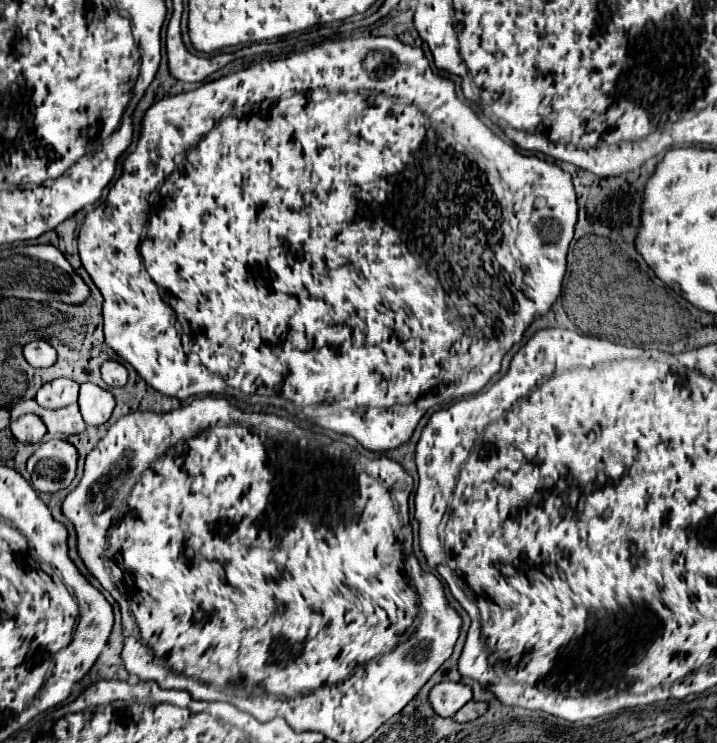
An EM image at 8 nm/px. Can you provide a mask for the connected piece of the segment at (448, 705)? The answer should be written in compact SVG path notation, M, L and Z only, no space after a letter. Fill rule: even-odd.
M460 682L436 684L430 692L430 704L440 716L454 716L470 700L472 688Z

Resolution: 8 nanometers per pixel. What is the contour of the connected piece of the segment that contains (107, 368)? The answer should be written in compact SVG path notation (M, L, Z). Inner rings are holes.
M106 360L102 364L102 380L114 388L114 386L126 386L128 382L128 372L118 360Z

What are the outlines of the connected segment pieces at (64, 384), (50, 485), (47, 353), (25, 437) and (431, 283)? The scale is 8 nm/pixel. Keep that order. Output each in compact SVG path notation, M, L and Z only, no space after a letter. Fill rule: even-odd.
M56 378L38 390L36 400L44 408L62 408L78 402L78 388L80 384L70 378Z
M50 440L28 458L32 486L40 492L58 492L68 488L76 476L78 454L66 440Z
M38 340L38 342L30 342L28 346L24 346L24 358L34 368L50 368L56 364L58 352L46 340Z
M24 414L10 424L10 430L18 442L38 444L46 436L46 424L36 414Z
M342 24L342 26L318 26L318 28L312 28L312 30L306 30L306 32L300 32L300 34L294 34L294 36L288 36L288 38L282 38L282 40L278 40L278 42L264 42L262 44L262 54L258 54L258 63L250 66L250 68L246 68L246 70L240 70L240 72L236 72L236 74L228 74L228 76L222 76L222 78L218 78L218 80L212 80L212 82L206 82L204 86L200 86L198 90L192 90L192 92L184 92L184 94L178 94L178 96L170 96L170 98L164 98L162 102L156 102L148 112L146 112L146 116L144 116L144 122L142 122L142 136L140 136L140 142L138 142L138 148L136 148L136 152L134 154L130 154L130 156L126 156L126 160L124 160L124 174L120 176L120 180L110 188L110 194L108 194L108 198L106 198L106 202L104 204L100 204L100 206L96 206L94 210L90 210L88 214L86 214L86 218L84 218L84 224L82 224L82 228L80 228L80 236L78 236L78 250L80 250L80 258L82 258L82 266L88 270L88 274L90 274L90 278L92 278L92 282L98 286L98 290L102 292L102 296L104 296L104 336L105 342L108 344L122 360L126 360L126 362L130 362L132 366L134 366L134 370L152 386L152 388L156 388L158 392L162 392L162 394L166 394L166 396L176 396L176 398L180 398L180 400L186 400L186 398L190 398L190 396L196 396L196 394L236 394L236 388L232 388L232 386L238 386L244 394L258 394L258 396L282 396L282 400L290 400L294 406L298 406L298 408L308 408L308 406L320 406L320 416L316 416L316 424L318 426L322 426L322 428L326 428L326 430L336 430L336 432L340 432L340 434L348 434L348 436L352 436L352 438L356 438L364 448L368 448L368 450L392 450L392 448L398 448L402 442L406 442L410 436L412 436L412 432L414 432L414 428L416 428L416 424L420 422L420 418L426 414L426 410L430 408L430 406L436 406L436 404L440 404L440 402L452 402L454 398L462 398L462 396L468 396L469 394L476 394L476 392L480 392L482 388L484 388L486 382L500 370L500 360L502 360L502 356L512 348L512 344L514 342L520 342L522 340L522 336L524 336L524 330L530 326L530 322L536 318L536 316L544 316L550 308L552 308L552 304L558 300L558 296L560 296L560 292L562 292L562 280L564 280L564 274L566 274L566 254L568 254L568 248L570 248L570 242L572 242L572 236L574 236L574 226L576 226L576 212L578 212L578 206L576 206L576 194L574 194L574 188L572 188L572 180L570 180L570 176L568 176L568 172L564 172L558 164L554 164L554 162L546 162L546 160L540 160L540 158L536 158L536 156L522 156L518 150L514 150L510 144L506 144L506 142L502 142L496 134L492 134L492 130L488 128L488 126L484 126L482 124L482 120L472 112L472 108L470 106L466 106L466 104L462 104L458 98L456 98L456 92L454 92L454 82L452 80L448 80L448 78L442 78L442 76L438 76L438 74L434 74L432 72L432 68L430 68L430 64L428 64L428 60L424 58L424 54L422 54L422 50L420 48L414 48L414 46L408 46L408 44L402 44L400 40L394 40L394 38L383 37L383 36L373 36L373 35L361 35L356 40L355 37L350 37L350 24ZM372 52L378 52L378 54L374 54L374 70L372 72L368 72L366 70L366 66L364 66L364 62L366 62L366 58L368 58L368 54L372 54ZM224 116L228 116L226 120L222 120L220 124L216 124L216 118L224 118ZM452 130L454 130L454 134L460 138L460 140L464 140L464 142L468 142L472 148L464 148L464 144L460 144L460 140L456 140L456 136L452 136ZM188 152L188 156L182 160L182 164L176 168L176 162L174 162L174 158L176 156L180 156L180 154L186 154ZM504 184L510 188L510 192L512 192L512 204L508 204L508 192L504 190ZM160 186L168 186L168 190L164 190L162 188L162 200L160 200L160 204L152 210L152 214L150 214L150 222L148 222L148 208L150 208L150 204L148 204L148 196L156 190L156 188L160 188ZM514 214L514 218L518 220L518 236L516 236L516 246L514 246L514 234L512 234L512 218L508 218L508 216L512 216ZM148 224L148 236L144 238L142 236L142 228ZM158 284L160 284L160 288L164 288L164 290L168 290L168 292L172 292L172 294L168 294L168 300L162 296L162 290L158 288ZM176 322L182 322L182 324L186 324L186 326L190 326L190 332L194 334L194 352L200 356L200 360L196 360L192 354L186 354L184 350L182 350L182 338L180 338L180 334L178 334L178 330L176 330Z

